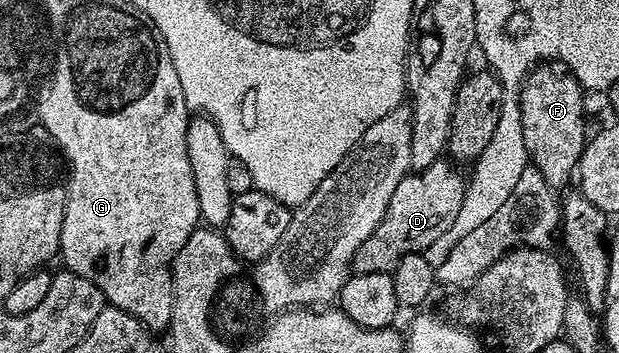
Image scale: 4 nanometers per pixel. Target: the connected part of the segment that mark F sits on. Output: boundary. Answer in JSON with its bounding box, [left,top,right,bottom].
[519,61,589,189]

